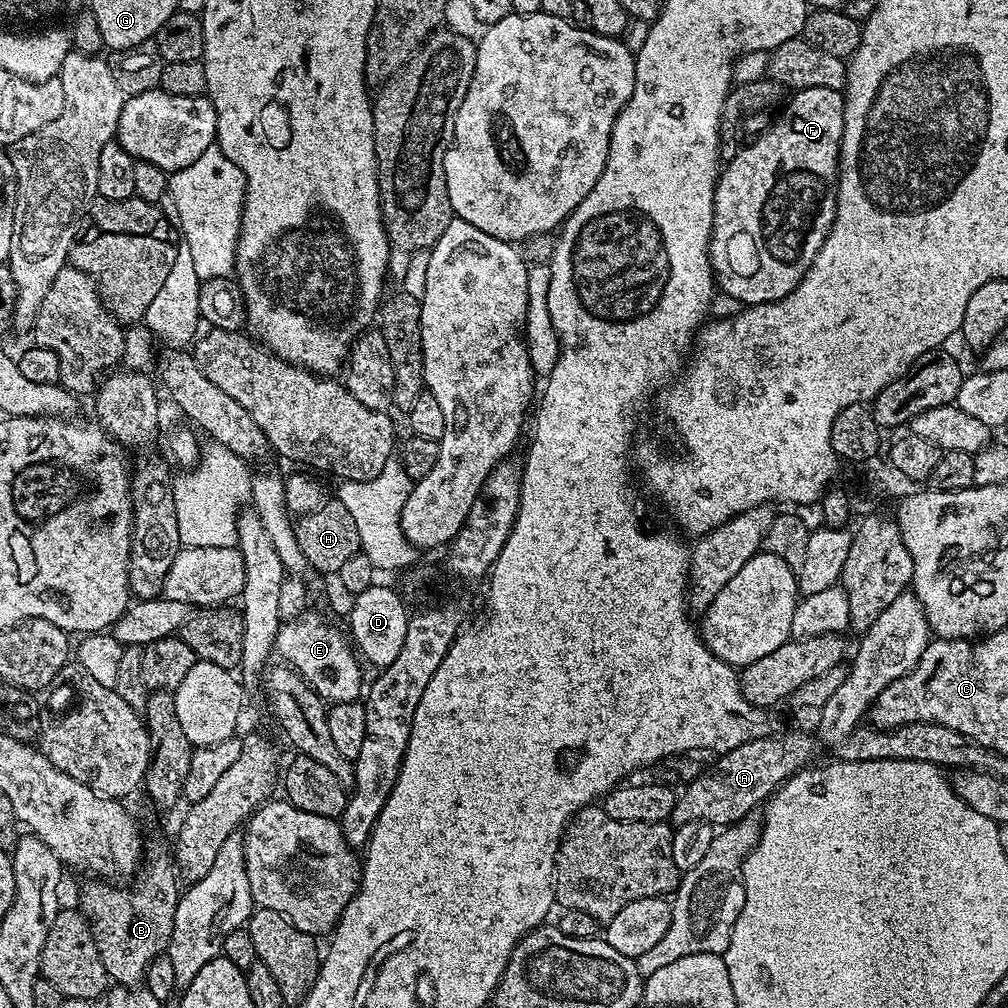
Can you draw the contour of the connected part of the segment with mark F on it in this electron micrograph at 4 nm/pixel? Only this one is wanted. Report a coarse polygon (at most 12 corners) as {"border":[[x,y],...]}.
{"border":[[791,93],[716,178],[708,261],[793,292],[836,217],[844,93]]}

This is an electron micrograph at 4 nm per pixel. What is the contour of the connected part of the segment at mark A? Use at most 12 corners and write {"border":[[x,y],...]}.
{"border":[[773,734],[683,785],[673,825],[753,815],[818,744]]}

